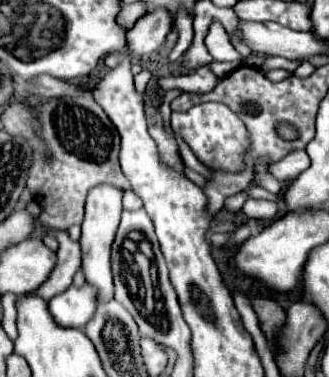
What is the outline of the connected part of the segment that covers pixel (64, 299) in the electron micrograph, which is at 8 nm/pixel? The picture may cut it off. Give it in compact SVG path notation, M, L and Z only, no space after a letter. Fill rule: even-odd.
M68 287L48 301L48 311L60 327L84 327L96 311L96 291L92 287Z

